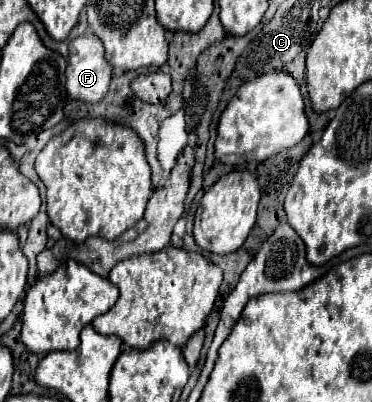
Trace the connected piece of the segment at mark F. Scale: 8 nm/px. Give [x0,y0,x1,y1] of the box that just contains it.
[66,34,110,102]

